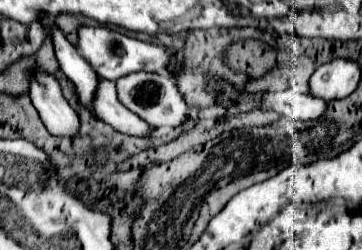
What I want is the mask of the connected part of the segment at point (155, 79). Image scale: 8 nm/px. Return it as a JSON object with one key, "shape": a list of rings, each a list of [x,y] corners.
{"shape":[[[135,72],[133,76],[123,76],[117,80],[117,94],[119,100],[137,116],[141,116],[153,128],[179,128],[191,120],[189,104],[185,102],[183,94],[179,92],[175,78],[161,76],[161,74],[147,74]]]}

